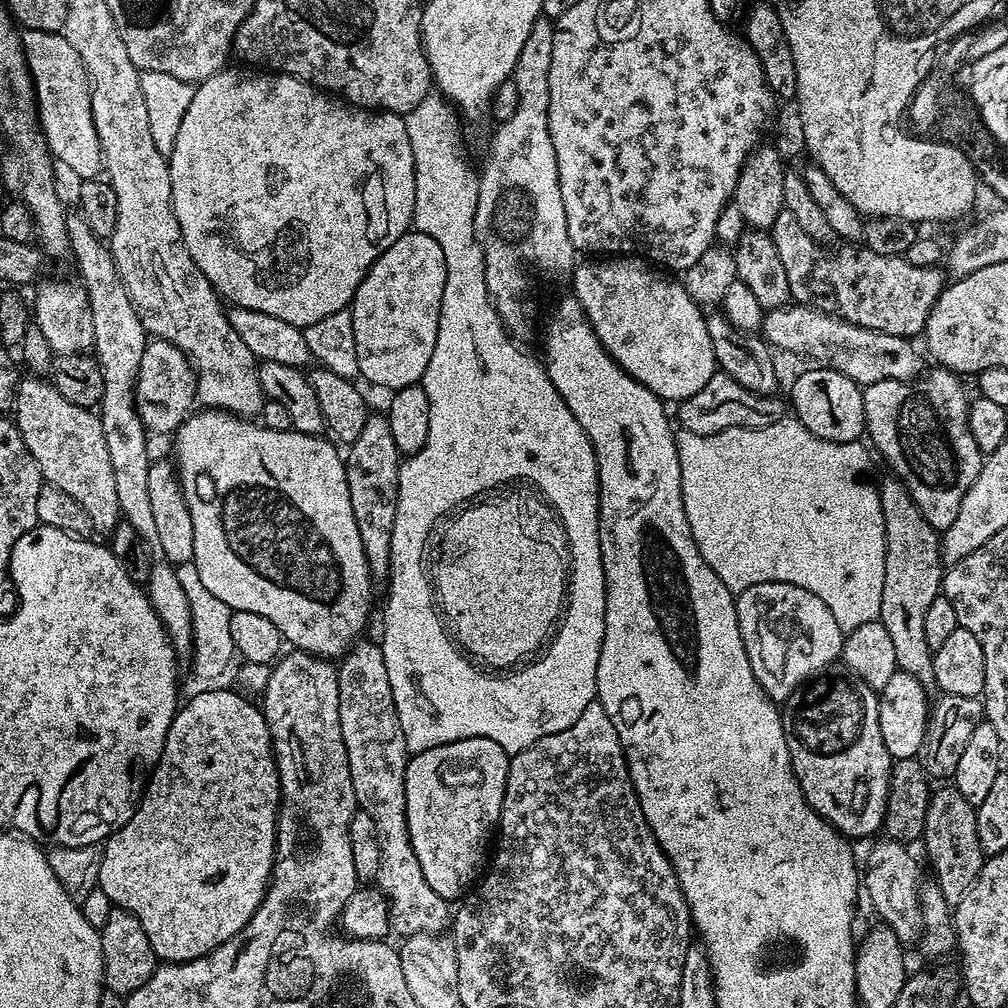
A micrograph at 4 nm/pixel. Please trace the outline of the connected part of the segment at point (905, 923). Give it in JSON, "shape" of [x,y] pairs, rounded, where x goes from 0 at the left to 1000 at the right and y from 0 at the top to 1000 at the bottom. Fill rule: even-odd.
{"shape":[[[873,831],[861,845],[861,858],[855,861],[855,881],[861,885],[865,901],[872,911],[890,928],[897,938],[912,934],[917,912],[913,906],[913,861],[902,842],[889,833]],[[873,833],[873,834],[872,834]]]}

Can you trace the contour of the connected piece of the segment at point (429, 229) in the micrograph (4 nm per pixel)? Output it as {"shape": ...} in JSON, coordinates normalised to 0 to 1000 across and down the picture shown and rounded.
{"shape":[[[437,93],[425,94],[401,115],[403,133],[407,137],[407,149],[411,153],[413,166],[409,220],[412,229],[427,232],[427,236],[431,236],[431,240],[438,244],[438,253],[442,255],[442,288],[438,288],[438,308],[435,312],[435,339],[431,339],[431,351],[427,351],[427,363],[423,363],[419,378],[427,403],[427,431],[423,431],[423,442],[404,453],[397,462],[395,498],[387,534],[381,632],[376,632],[375,638],[383,657],[383,670],[387,673],[387,685],[391,688],[395,716],[399,720],[406,747],[422,746],[431,740],[454,736],[458,732],[486,732],[486,736],[494,736],[498,744],[511,748],[530,740],[530,736],[546,728],[554,728],[569,720],[569,716],[573,716],[573,711],[577,709],[577,704],[581,704],[581,700],[591,694],[593,649],[597,645],[601,613],[599,563],[593,534],[595,479],[589,442],[581,427],[573,423],[573,415],[565,411],[565,403],[558,399],[558,391],[550,387],[550,379],[546,379],[544,366],[533,354],[531,357],[530,354],[523,353],[516,346],[519,344],[505,333],[484,294],[480,253],[470,228],[476,180],[470,167],[468,171],[463,157],[460,156],[456,123],[458,124],[458,119],[451,106]]]}

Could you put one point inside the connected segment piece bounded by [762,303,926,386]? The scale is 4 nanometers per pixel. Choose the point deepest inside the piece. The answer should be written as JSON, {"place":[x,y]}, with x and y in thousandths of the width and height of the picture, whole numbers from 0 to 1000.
{"place":[859,353]}

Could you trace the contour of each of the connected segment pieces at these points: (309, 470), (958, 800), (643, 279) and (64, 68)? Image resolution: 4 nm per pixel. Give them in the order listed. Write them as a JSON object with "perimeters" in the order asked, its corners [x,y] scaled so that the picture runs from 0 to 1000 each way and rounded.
{"perimeters":[[[[217,407],[191,408],[175,426],[173,436],[175,436],[173,460],[177,465],[179,484],[187,490],[185,502],[188,504],[188,518],[192,518],[192,534],[195,541],[198,541],[192,546],[190,559],[194,561],[204,585],[208,585],[212,593],[224,597],[224,601],[231,607],[248,606],[260,609],[260,612],[272,617],[281,634],[291,644],[328,656],[340,652],[341,648],[358,634],[360,627],[357,626],[365,619],[365,610],[369,607],[371,576],[363,558],[363,546],[359,546],[359,530],[355,530],[355,518],[351,518],[351,506],[347,503],[347,482],[343,482],[342,453],[338,445],[328,436],[321,437],[320,432],[305,433],[293,427],[288,429],[268,427],[262,424],[261,420]]],[[[933,780],[928,783],[919,800],[919,819],[915,830],[917,845],[921,848],[921,857],[925,860],[927,875],[935,883],[935,891],[938,891],[941,899],[947,899],[962,883],[966,871],[970,871],[970,863],[974,863],[977,847],[970,835],[970,815],[968,814],[968,799],[958,796],[954,788],[950,788],[947,780]]],[[[611,252],[606,256],[584,258],[587,258],[584,262],[575,260],[570,263],[565,274],[566,289],[577,304],[589,331],[612,363],[660,399],[674,399],[685,395],[685,391],[692,391],[692,387],[696,387],[696,383],[700,383],[700,379],[704,379],[706,372],[712,368],[708,343],[700,327],[700,313],[695,303],[687,299],[685,292],[681,292],[674,277],[662,278],[658,269],[638,257]]],[[[27,30],[23,33],[24,53],[28,68],[32,74],[32,84],[36,87],[36,114],[40,117],[40,129],[48,142],[48,150],[57,160],[60,159],[79,179],[93,179],[100,174],[103,166],[103,154],[97,141],[97,129],[91,120],[91,86],[87,84],[87,70],[83,68],[77,50],[58,32]]]]}

